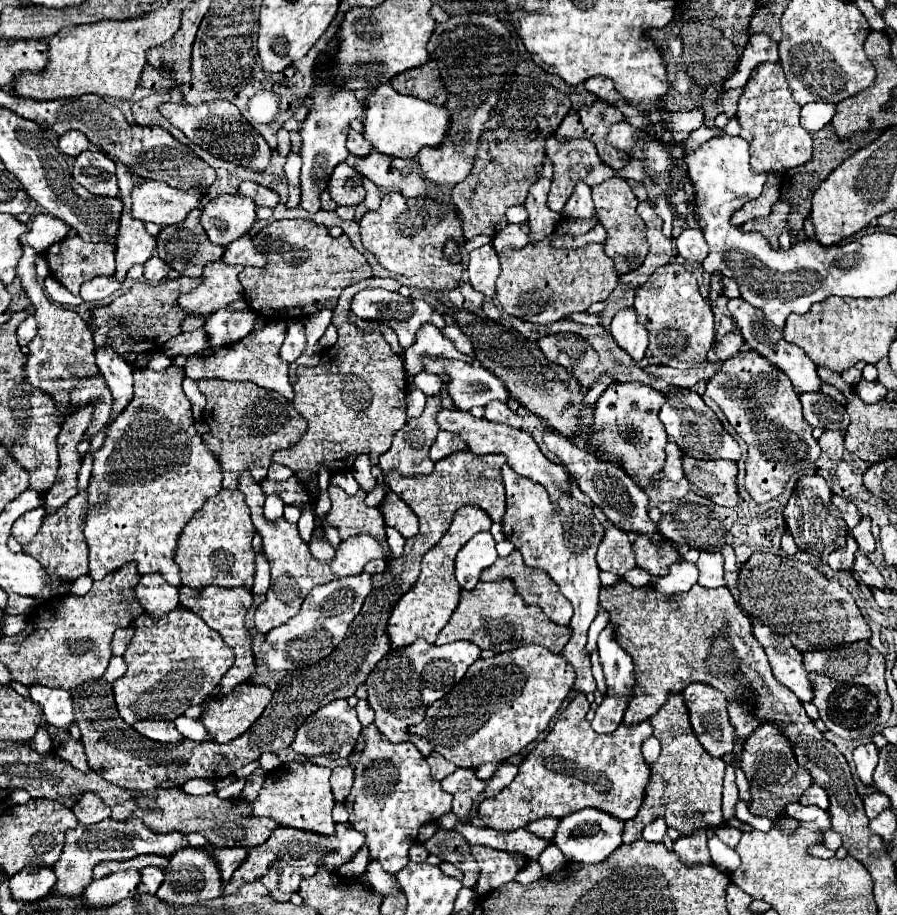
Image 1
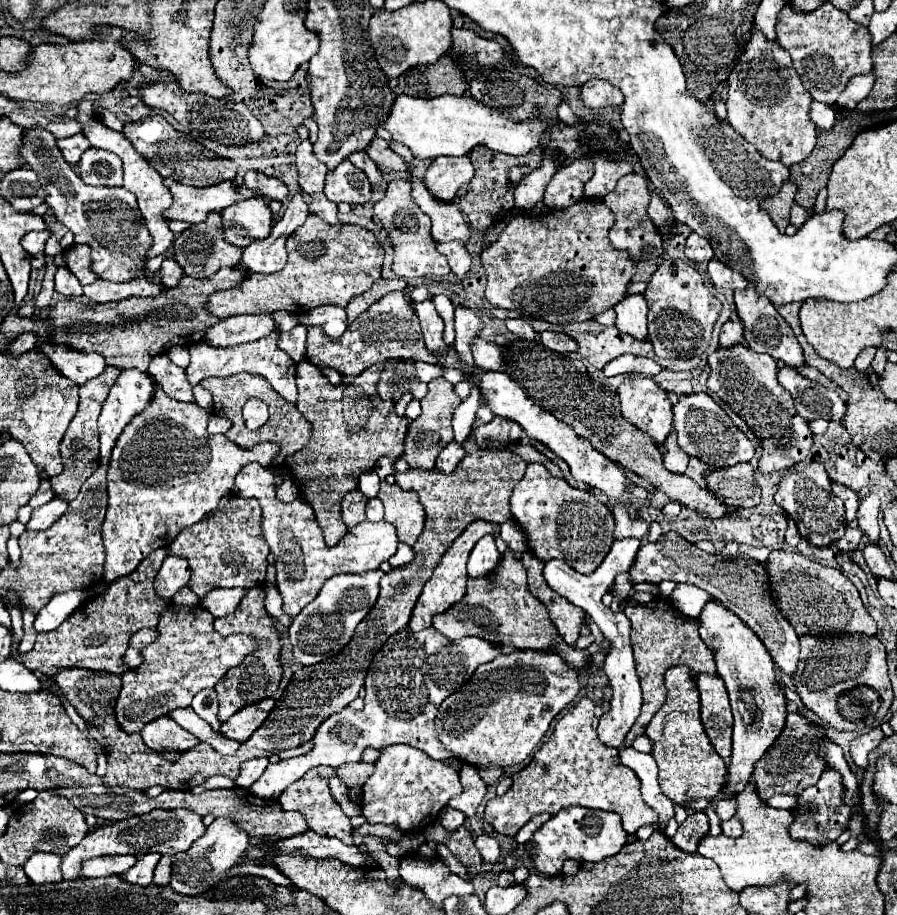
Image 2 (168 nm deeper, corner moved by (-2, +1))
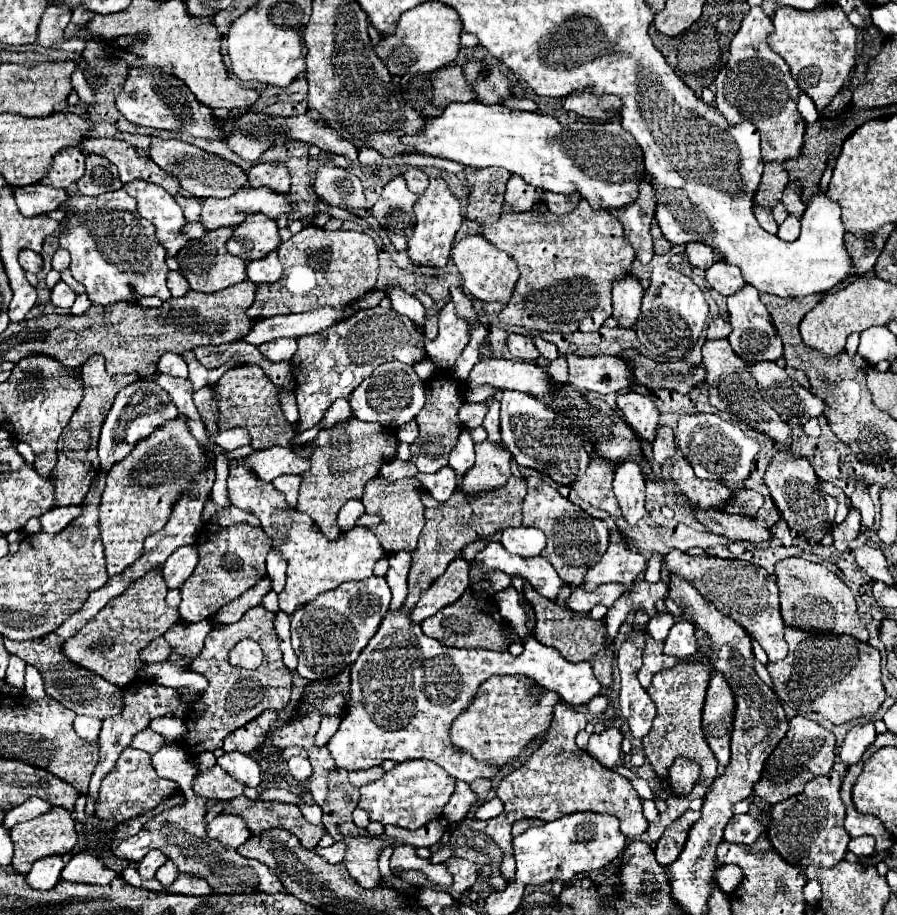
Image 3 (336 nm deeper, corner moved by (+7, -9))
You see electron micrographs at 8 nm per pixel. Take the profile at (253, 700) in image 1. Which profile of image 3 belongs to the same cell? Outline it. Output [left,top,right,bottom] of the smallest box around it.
[222,710,276,754]

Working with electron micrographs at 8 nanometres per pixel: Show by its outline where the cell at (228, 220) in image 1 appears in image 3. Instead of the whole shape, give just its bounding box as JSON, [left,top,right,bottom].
[226,214,280,260]

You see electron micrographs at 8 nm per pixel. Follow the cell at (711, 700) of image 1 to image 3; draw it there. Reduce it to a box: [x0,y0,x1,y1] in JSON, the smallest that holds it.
[702,674,734,768]

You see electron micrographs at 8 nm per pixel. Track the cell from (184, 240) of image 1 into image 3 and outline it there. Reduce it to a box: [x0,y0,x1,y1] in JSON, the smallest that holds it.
[176,228,246,292]

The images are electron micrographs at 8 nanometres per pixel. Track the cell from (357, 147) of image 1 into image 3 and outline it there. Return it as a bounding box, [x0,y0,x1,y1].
[402,168,428,194]

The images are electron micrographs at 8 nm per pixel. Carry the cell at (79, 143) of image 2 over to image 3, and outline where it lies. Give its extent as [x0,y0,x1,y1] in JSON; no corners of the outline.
[42,148,84,188]

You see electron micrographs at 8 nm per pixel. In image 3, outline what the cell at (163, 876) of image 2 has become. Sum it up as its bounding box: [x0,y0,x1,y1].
[156,860,178,886]

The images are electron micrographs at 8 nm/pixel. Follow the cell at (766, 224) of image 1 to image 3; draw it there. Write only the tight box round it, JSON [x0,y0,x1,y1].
[754,164,788,208]

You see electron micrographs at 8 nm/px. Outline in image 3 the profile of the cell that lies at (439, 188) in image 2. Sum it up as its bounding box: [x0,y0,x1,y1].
[408,178,462,268]

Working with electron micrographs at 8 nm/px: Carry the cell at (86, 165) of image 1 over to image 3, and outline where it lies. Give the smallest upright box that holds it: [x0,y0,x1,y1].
[76,154,122,196]

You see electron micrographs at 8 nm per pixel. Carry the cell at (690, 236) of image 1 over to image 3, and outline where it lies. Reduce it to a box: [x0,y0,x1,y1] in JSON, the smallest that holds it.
[686,242,714,270]

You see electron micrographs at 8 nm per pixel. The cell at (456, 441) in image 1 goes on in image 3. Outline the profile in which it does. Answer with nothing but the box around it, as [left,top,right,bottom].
[416,466,456,502]

